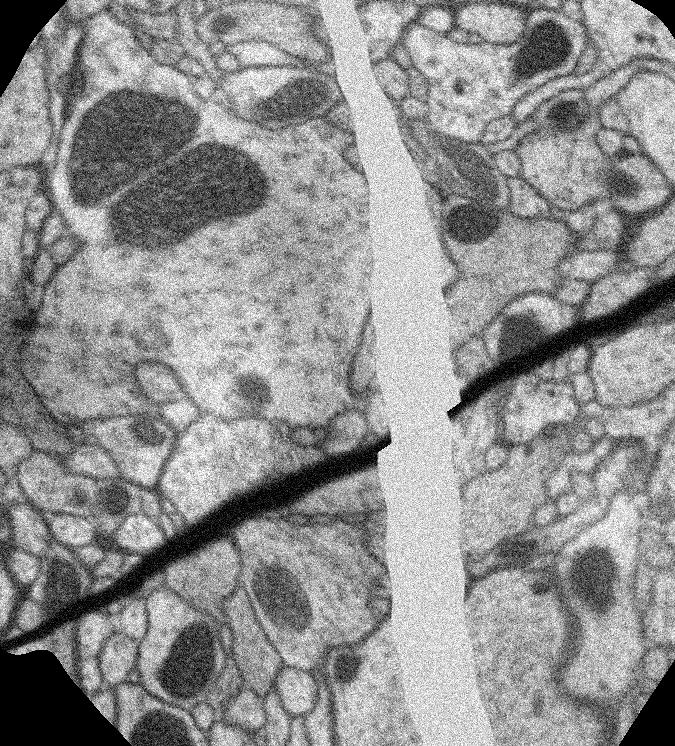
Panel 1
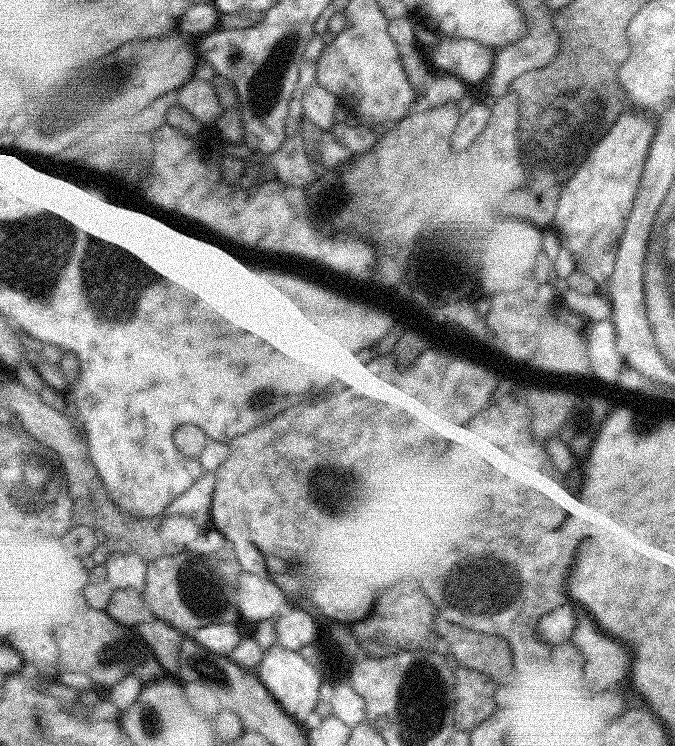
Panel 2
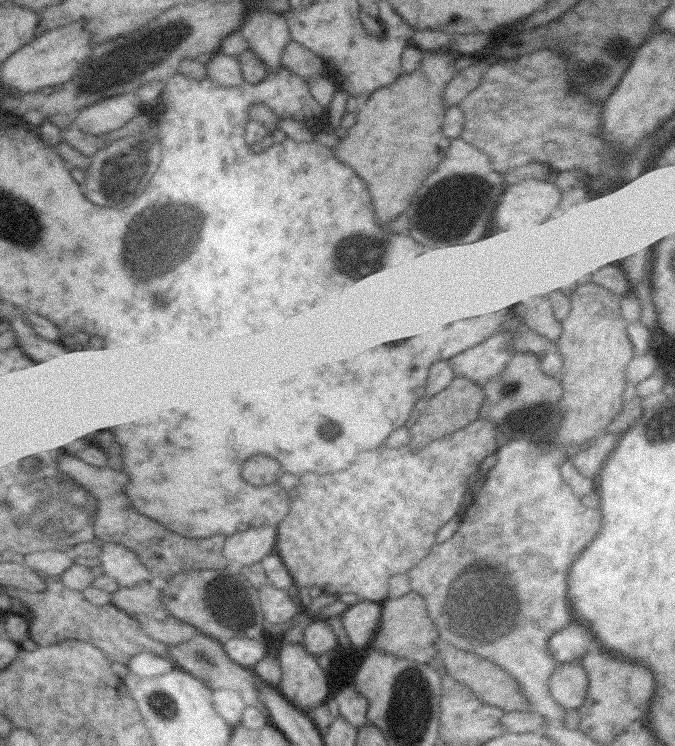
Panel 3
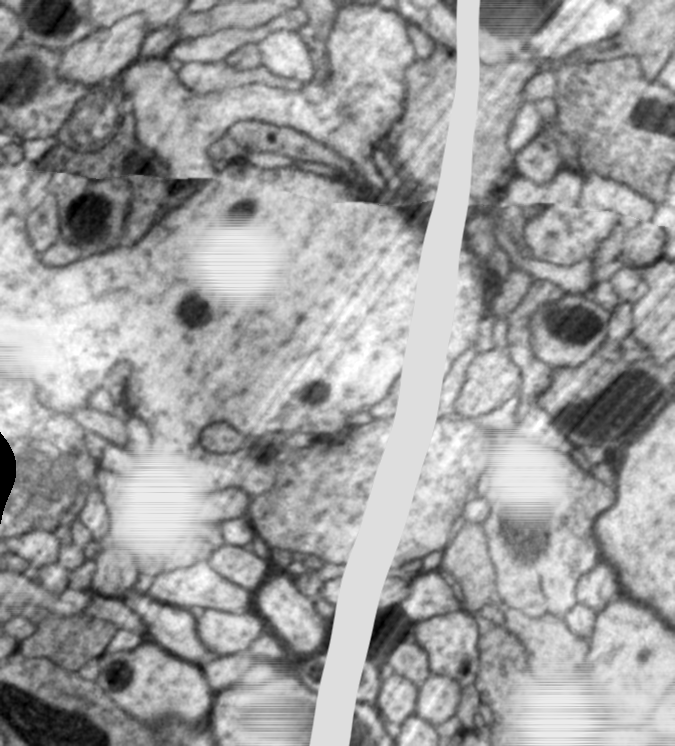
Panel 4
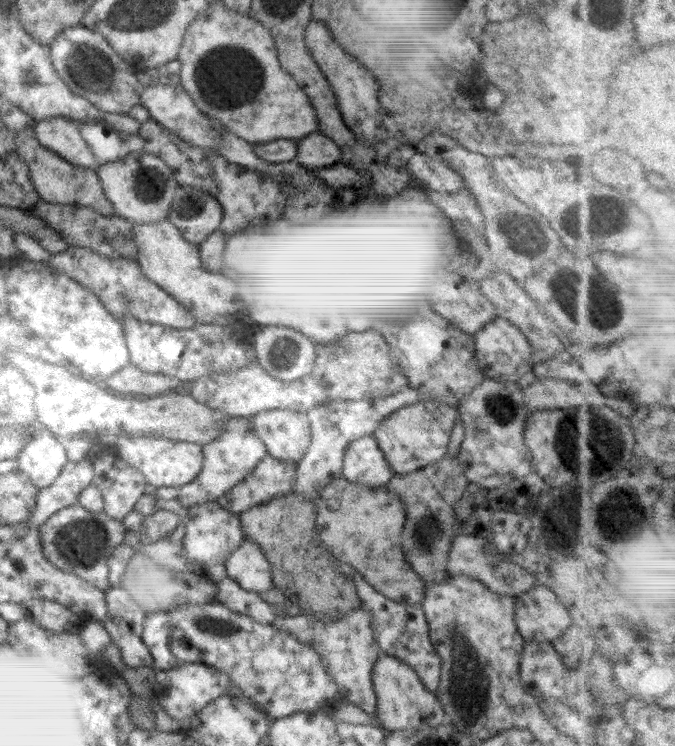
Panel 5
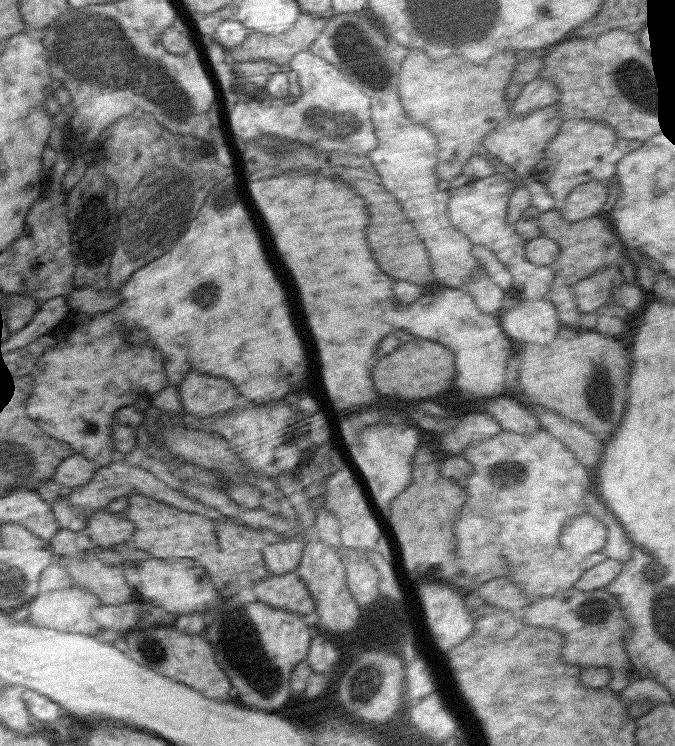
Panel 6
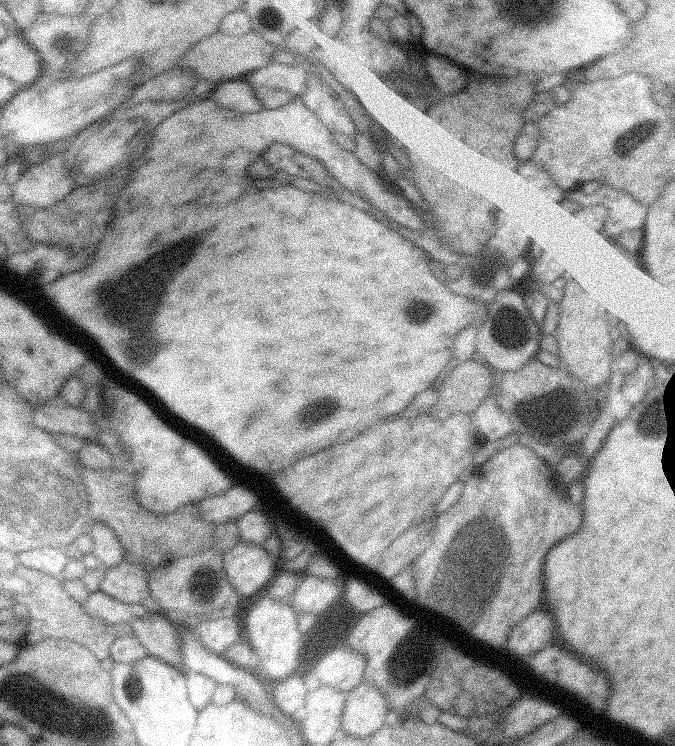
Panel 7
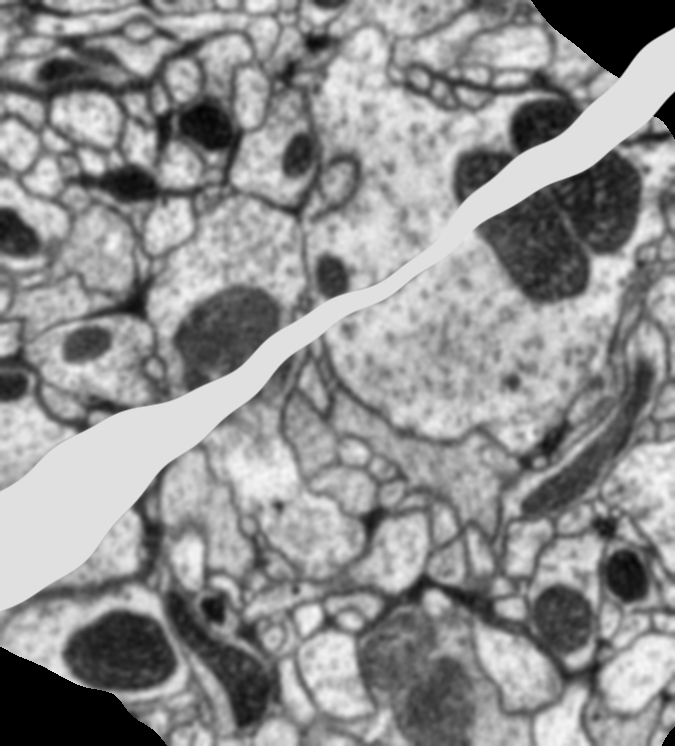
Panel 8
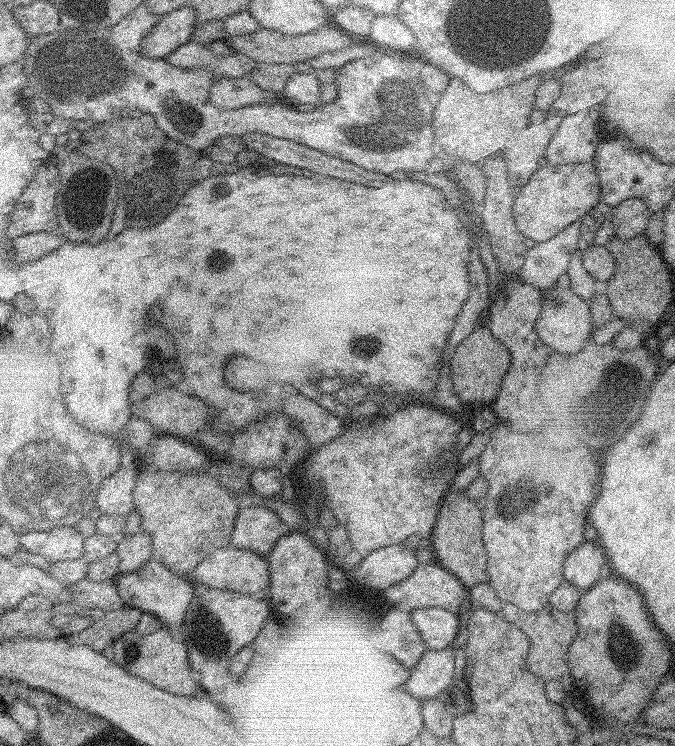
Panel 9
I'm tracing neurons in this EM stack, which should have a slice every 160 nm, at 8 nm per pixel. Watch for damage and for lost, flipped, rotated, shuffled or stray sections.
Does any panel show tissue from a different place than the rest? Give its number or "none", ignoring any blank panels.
5

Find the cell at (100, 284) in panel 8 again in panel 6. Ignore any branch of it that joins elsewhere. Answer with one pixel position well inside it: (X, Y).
(425, 512)

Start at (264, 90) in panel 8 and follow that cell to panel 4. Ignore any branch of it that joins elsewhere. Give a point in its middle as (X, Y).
(228, 505)

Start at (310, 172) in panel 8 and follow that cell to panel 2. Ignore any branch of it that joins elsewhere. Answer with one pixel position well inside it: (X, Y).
(196, 503)

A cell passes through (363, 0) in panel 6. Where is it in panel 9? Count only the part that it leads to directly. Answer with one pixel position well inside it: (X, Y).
(388, 33)

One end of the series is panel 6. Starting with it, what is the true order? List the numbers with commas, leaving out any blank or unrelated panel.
6, 9, 4, 7, 3, 2, 1, 8

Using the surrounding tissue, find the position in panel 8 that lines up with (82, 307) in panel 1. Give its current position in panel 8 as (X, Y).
(402, 135)

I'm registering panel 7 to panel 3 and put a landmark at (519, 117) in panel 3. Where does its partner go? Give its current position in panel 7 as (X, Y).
(562, 150)

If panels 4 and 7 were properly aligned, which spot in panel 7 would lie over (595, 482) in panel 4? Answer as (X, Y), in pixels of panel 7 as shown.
(565, 494)

